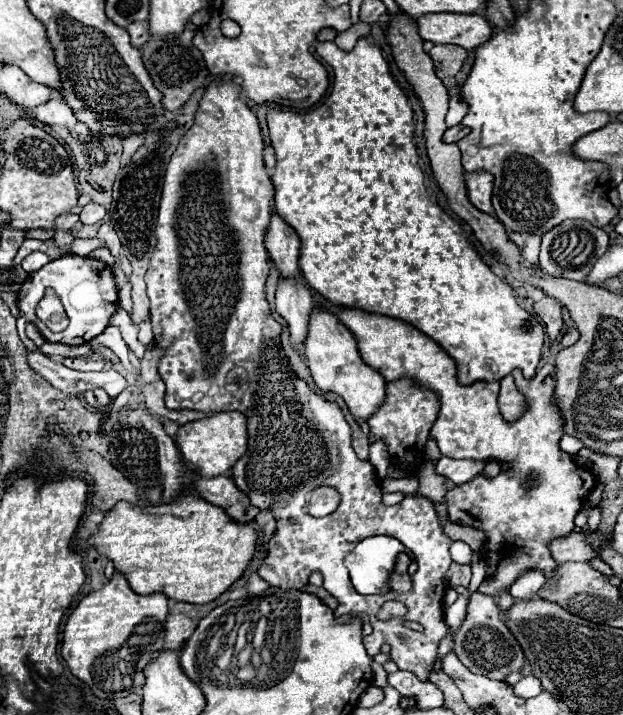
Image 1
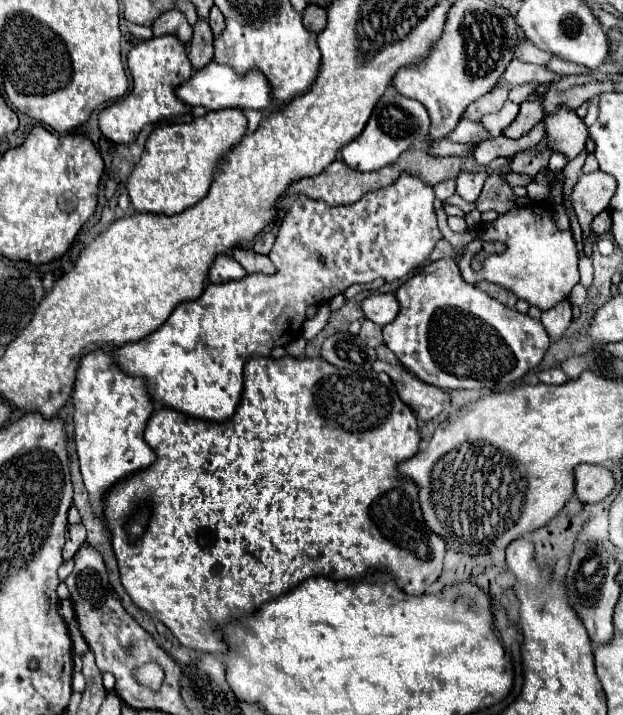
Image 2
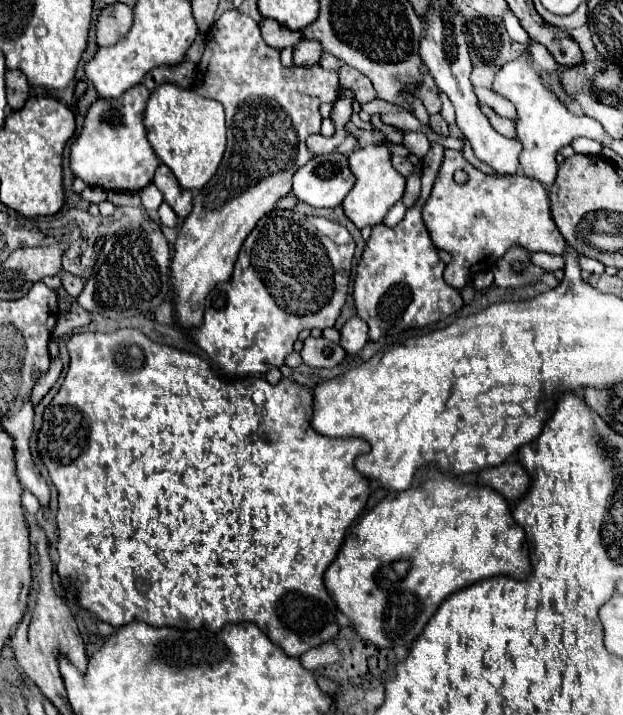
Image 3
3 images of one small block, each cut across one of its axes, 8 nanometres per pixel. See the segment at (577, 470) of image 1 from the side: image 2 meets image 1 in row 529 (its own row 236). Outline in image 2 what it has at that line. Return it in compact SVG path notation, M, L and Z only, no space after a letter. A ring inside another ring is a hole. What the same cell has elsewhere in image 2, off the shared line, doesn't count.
M540 202L532 206L522 206L522 208L512 208L506 214L500 214L496 222L480 224L476 226L476 238L464 246L464 252L456 256L456 264L462 272L462 278L470 284L478 284L482 280L494 282L510 292L514 292L520 300L526 300L532 306L538 306L540 310L550 310L568 294L572 288L580 282L578 276L578 248L572 230L560 230L550 218L552 214L552 204ZM484 242L504 242L506 252L504 254L494 254L492 258L484 260L484 268L480 274L472 272L470 260L472 256L482 250Z

